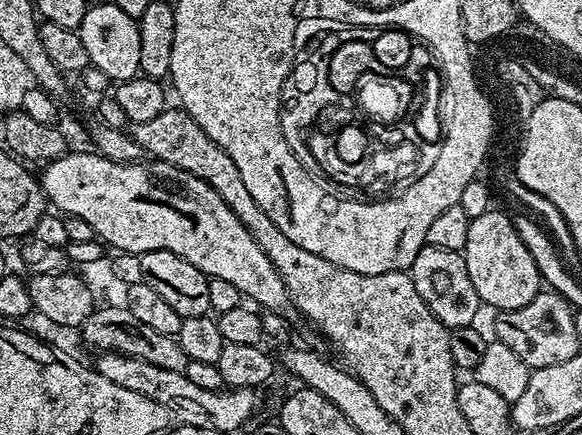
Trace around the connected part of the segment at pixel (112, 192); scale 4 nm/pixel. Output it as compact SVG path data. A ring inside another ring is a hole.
M67 151L59 159L48 162L42 168L45 170L39 173L45 200L58 214L83 219L83 223L91 227L94 238L100 239L108 248L110 245L113 251L138 255L147 251L171 251L199 267L206 277L227 279L227 283L239 287L242 298L249 300L250 297L254 306L262 305L262 310L282 315L294 312L287 287L271 259L267 259L263 247L255 243L251 231L243 227L235 211L223 203L221 196L206 181L165 161L112 161L99 152L88 152Z

